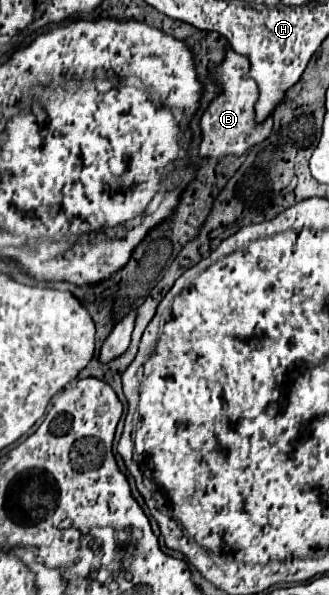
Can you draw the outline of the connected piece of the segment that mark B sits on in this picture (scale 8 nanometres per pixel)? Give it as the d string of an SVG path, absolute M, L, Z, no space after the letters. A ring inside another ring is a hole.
M228 48L224 64L214 72L214 78L222 84L224 92L218 96L210 108L202 114L200 126L202 126L202 144L200 144L200 154L202 156L222 156L222 154L244 154L248 148L254 144L266 140L272 132L272 118L268 118L264 124L254 122L254 102L258 100L258 86L254 84L252 78L246 78L250 68L248 58L232 52ZM232 150L234 152L226 152Z

